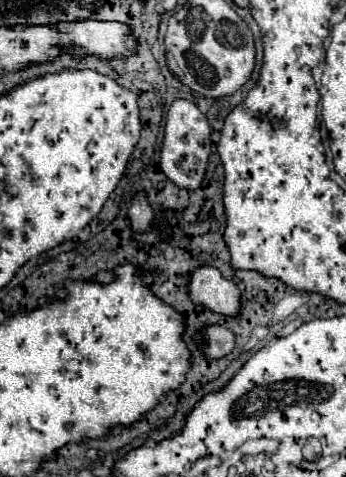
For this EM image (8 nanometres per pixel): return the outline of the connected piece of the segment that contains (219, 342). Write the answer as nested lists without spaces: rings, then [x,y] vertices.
[[[218,325],[207,326],[202,331],[203,338],[207,342],[200,348],[208,358],[222,358],[234,348],[234,334],[225,327]]]

